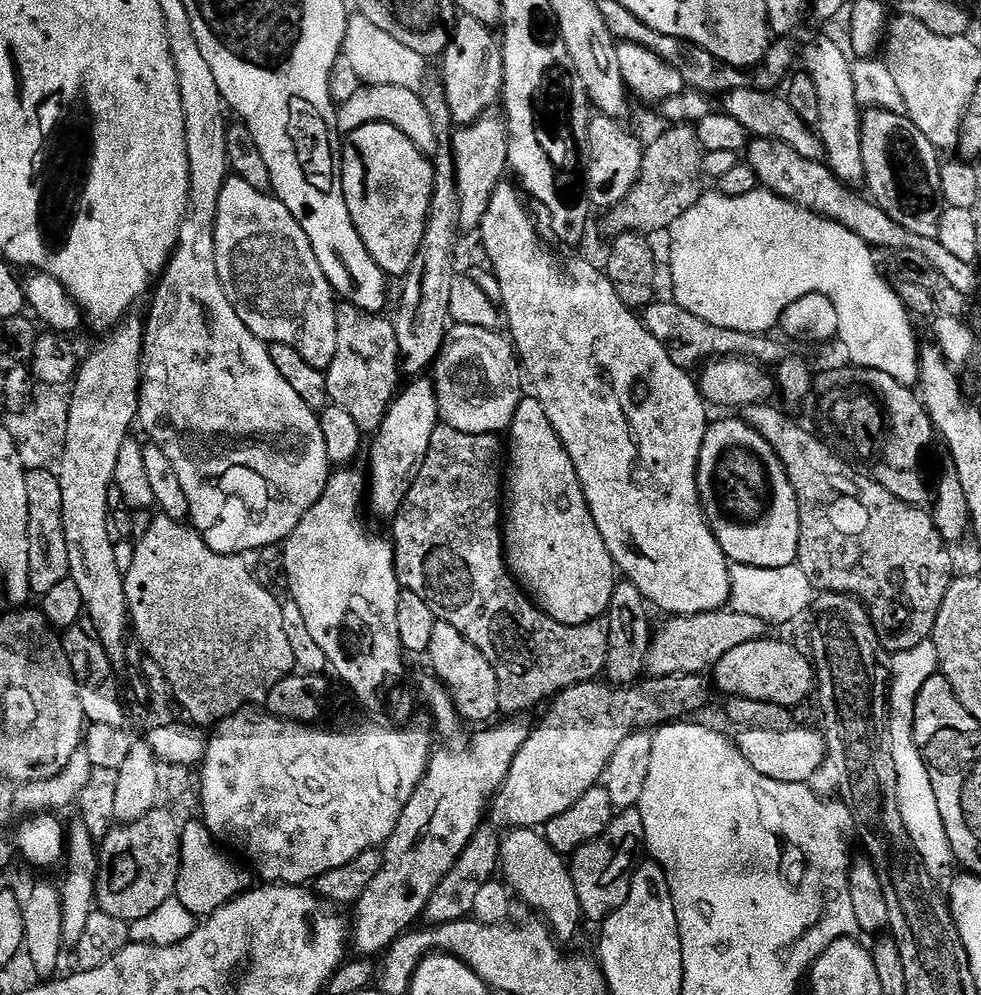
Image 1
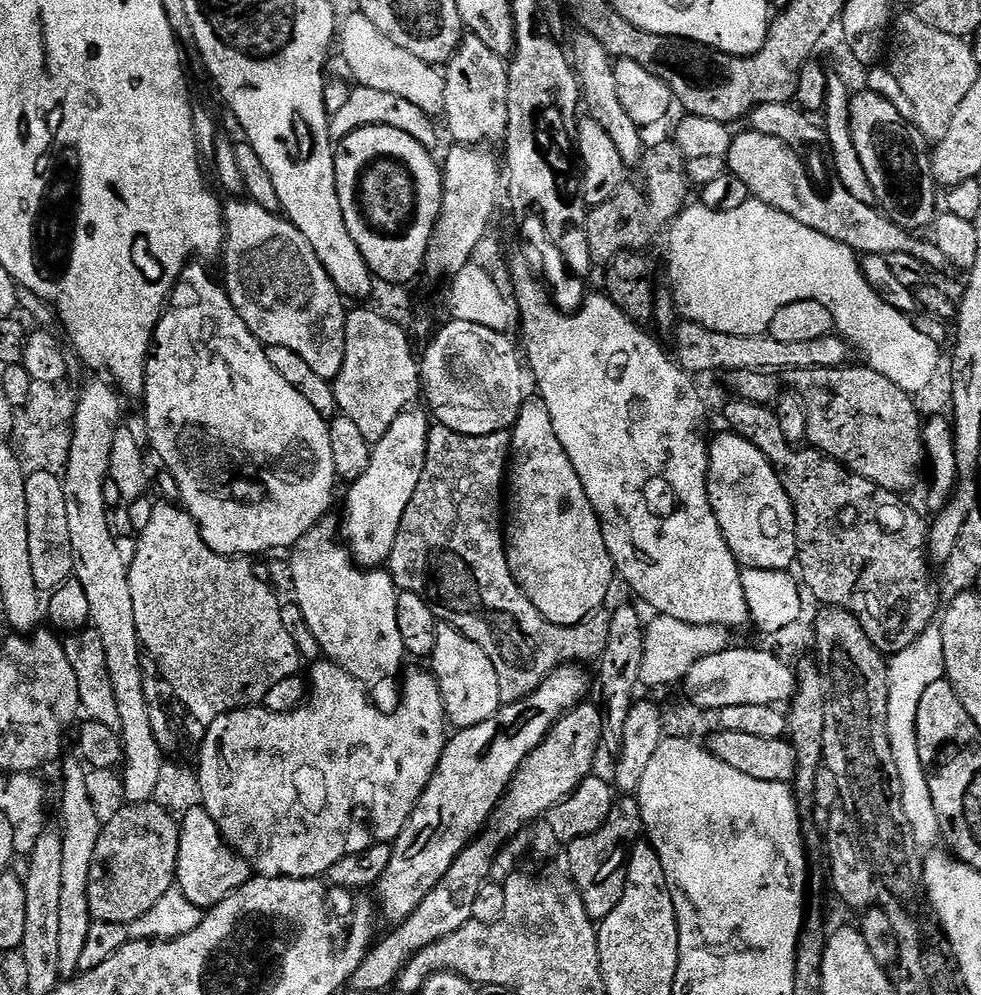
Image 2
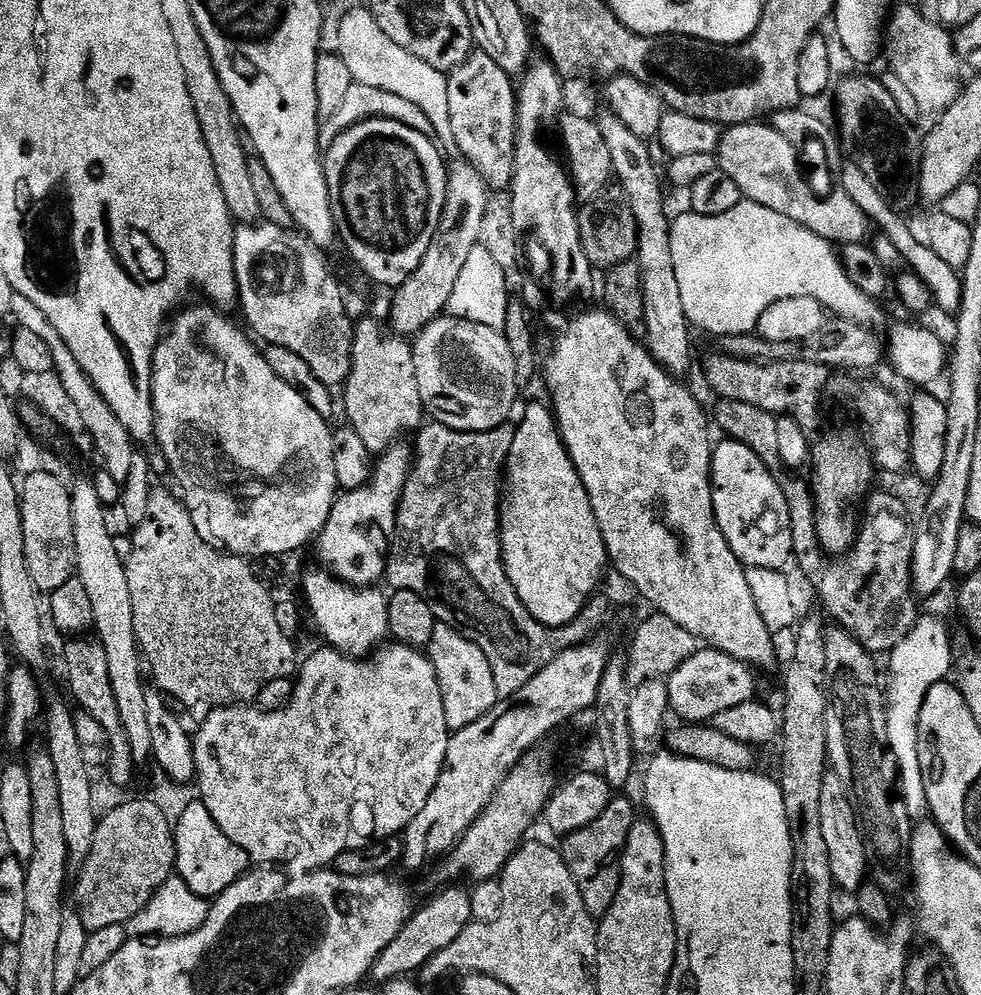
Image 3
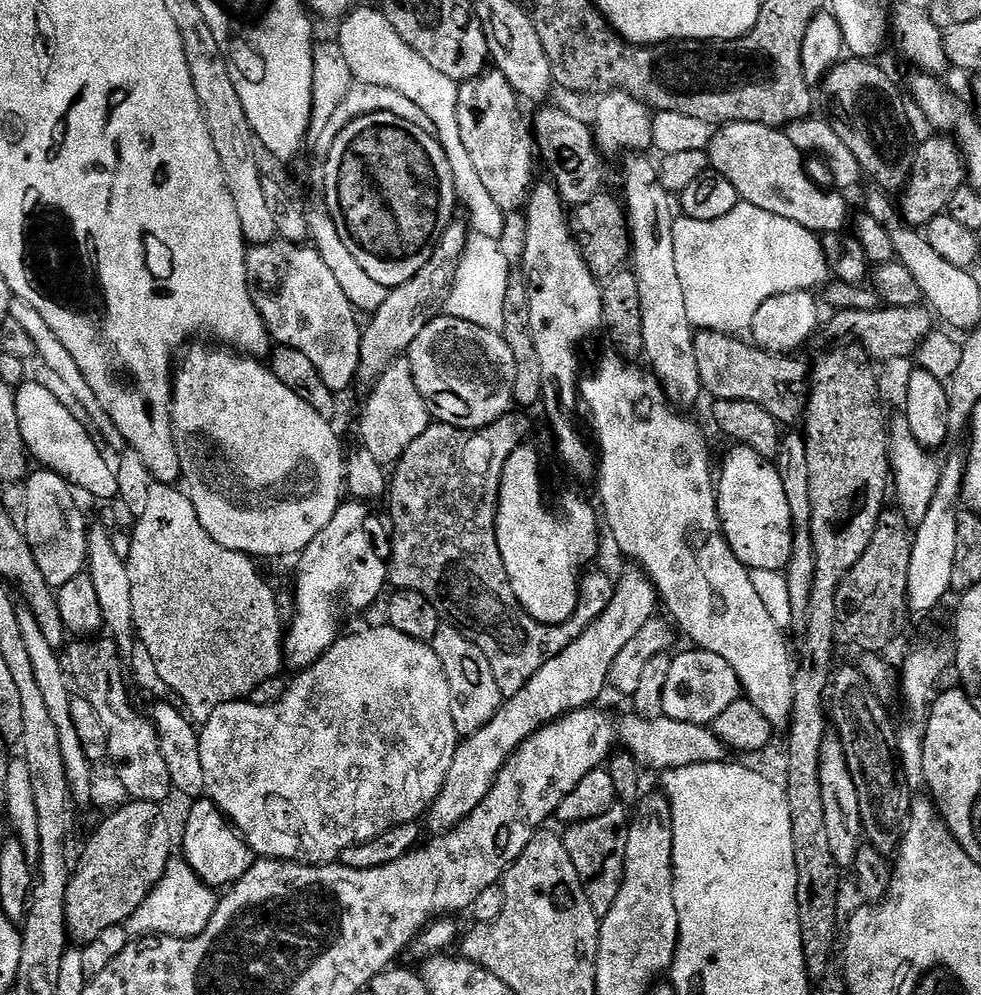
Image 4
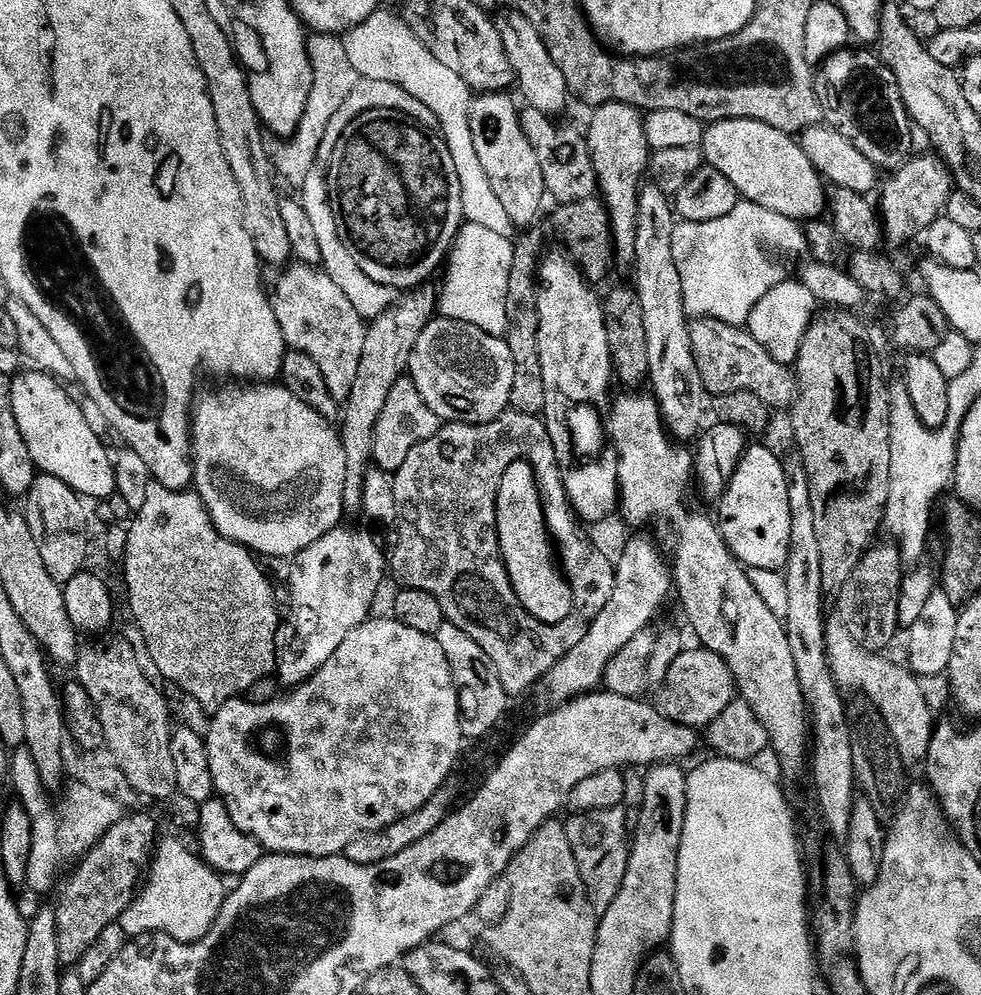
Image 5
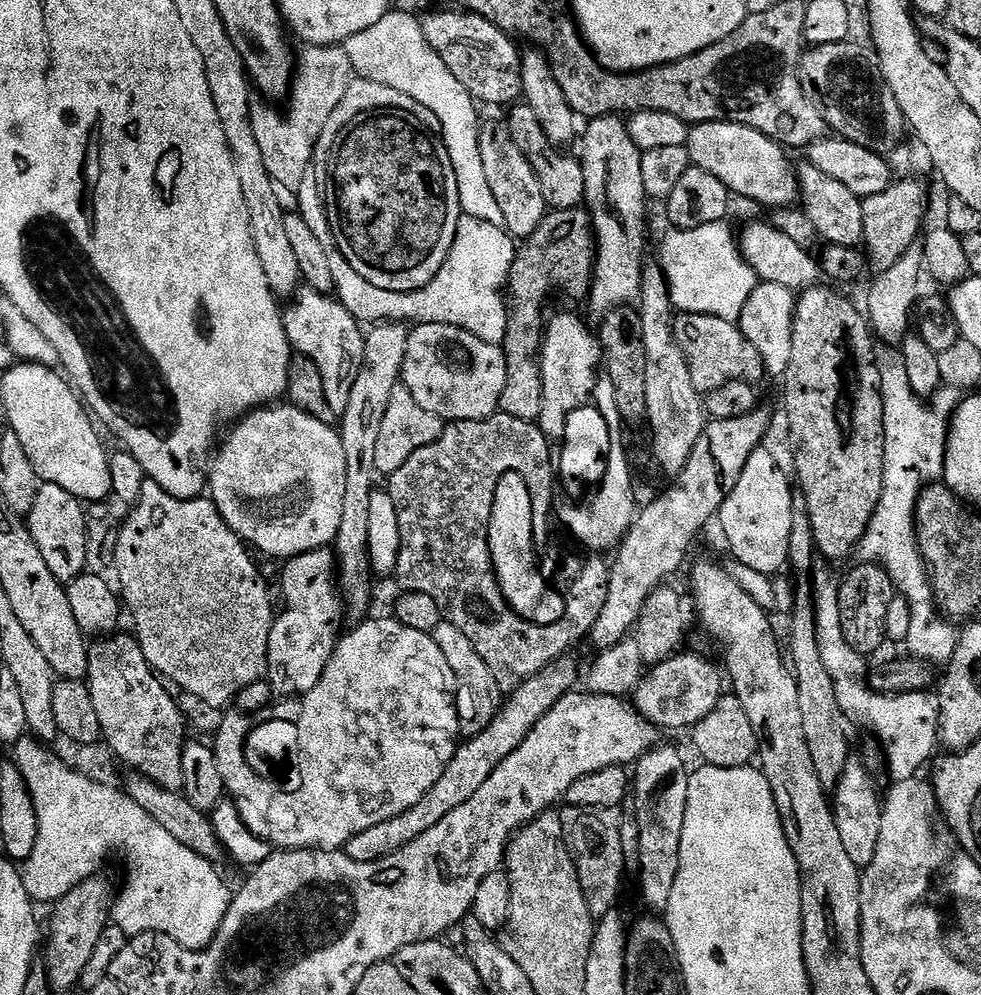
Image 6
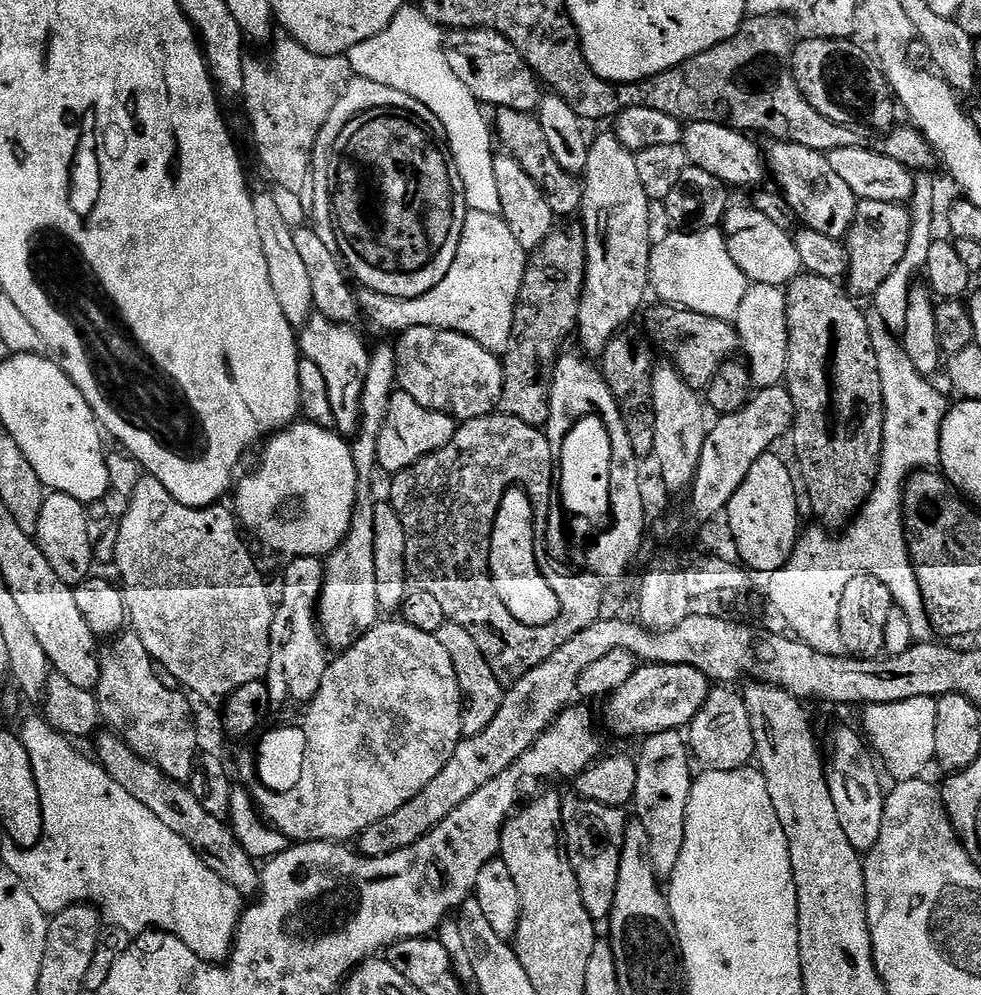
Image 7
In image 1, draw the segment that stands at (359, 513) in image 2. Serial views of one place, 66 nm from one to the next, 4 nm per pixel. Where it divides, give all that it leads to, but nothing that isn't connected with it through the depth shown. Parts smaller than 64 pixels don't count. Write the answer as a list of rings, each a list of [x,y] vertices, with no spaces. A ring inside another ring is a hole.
[[[428,378],[413,379],[405,388],[403,385],[379,430],[371,437],[372,476],[370,472],[366,480],[366,504],[376,516],[392,518],[400,511],[408,487],[426,458],[426,450],[430,450],[430,434],[434,434],[436,425],[441,423],[435,383],[424,379]]]

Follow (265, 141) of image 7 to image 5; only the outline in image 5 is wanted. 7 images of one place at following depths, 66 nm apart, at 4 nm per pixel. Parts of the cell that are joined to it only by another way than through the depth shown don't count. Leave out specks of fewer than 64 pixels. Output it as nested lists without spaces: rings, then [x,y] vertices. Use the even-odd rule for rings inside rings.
[[[313,33],[306,41],[307,56],[311,62],[312,85],[308,89],[306,108],[303,118],[296,127],[296,132],[289,138],[275,141],[269,149],[269,159],[273,171],[288,181],[291,189],[298,190],[310,169],[318,162],[317,154],[323,135],[326,134],[327,124],[334,118],[335,112],[346,102],[347,95],[359,83],[360,77],[354,66],[351,65],[350,56],[346,52],[344,41],[337,35]]]

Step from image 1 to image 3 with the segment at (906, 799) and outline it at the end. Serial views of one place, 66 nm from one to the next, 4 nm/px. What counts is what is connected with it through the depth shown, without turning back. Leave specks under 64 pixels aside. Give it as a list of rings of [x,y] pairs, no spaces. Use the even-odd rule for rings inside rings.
[[[921,615],[916,624],[894,646],[887,657],[886,668],[886,703],[888,713],[888,737],[893,746],[908,744],[908,764],[906,760],[906,795],[908,809],[913,818],[924,818],[929,815],[926,786],[922,778],[922,766],[918,766],[918,714],[922,714],[922,702],[926,702],[926,694],[930,686],[943,684],[949,679],[954,668],[952,656],[952,636],[948,633],[949,621],[938,617]]]

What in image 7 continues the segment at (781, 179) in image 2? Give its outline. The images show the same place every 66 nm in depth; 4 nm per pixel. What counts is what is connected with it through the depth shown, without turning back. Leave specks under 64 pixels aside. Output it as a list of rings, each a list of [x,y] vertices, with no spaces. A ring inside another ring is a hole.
[[[714,122],[685,123],[682,128],[682,145],[688,155],[691,167],[706,170],[706,174],[714,174],[723,184],[740,188],[763,185],[766,180],[766,156],[755,144],[751,135],[737,132],[735,128],[727,128]]]

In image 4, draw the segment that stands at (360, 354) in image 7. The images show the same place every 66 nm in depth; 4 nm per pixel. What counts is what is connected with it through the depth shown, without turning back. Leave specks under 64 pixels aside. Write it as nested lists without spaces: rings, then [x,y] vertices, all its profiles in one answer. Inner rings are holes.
[[[275,239],[269,244],[258,244],[249,247],[246,258],[246,274],[250,286],[250,298],[262,314],[262,322],[269,336],[277,345],[294,350],[302,350],[310,362],[314,362],[314,370],[318,370],[322,382],[330,386],[330,390],[343,394],[353,383],[357,383],[356,371],[360,365],[360,334],[362,331],[358,313],[353,308],[350,298],[338,287],[334,273],[326,267],[326,262],[316,253],[315,247],[304,244],[291,244],[288,240]]]

